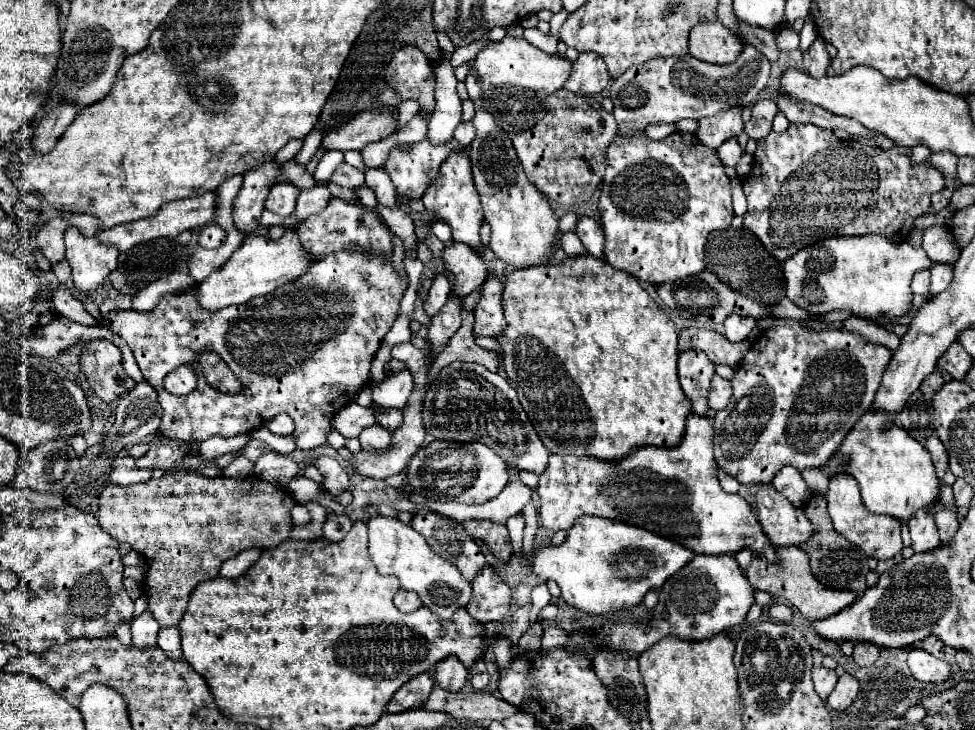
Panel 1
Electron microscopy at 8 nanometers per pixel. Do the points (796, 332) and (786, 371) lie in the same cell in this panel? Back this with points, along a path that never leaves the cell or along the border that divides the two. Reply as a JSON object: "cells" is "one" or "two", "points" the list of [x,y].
{"cells":"one","points":[[803,348],[795,362],[788,366]]}

